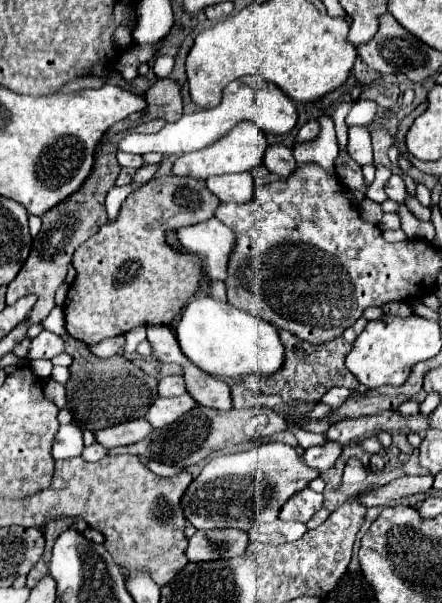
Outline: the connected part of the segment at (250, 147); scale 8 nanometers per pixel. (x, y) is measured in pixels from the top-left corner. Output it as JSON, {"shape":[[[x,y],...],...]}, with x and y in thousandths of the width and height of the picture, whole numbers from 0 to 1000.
{"shape":[[[548,201],[516,224],[493,231],[484,240],[475,240],[457,250],[412,257],[394,270],[394,290],[425,290],[425,294],[439,294],[439,297],[471,297],[480,290],[570,284],[575,277],[593,274],[593,260],[602,254],[602,244],[606,244],[606,237],[602,237],[602,224],[593,221],[593,214],[584,214],[584,207],[575,207],[570,201]]]}

